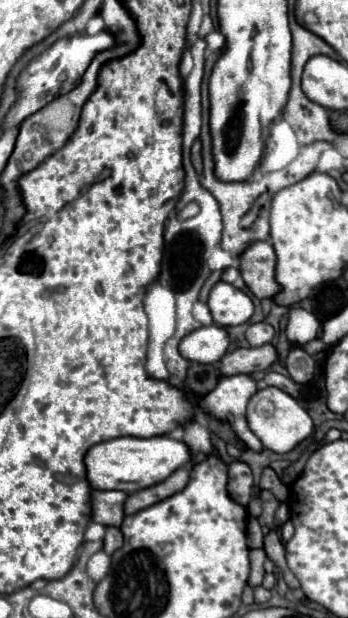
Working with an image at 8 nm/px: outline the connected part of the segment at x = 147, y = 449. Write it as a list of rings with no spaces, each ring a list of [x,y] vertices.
[[[121,436],[89,448],[83,462],[87,468],[89,486],[93,490],[137,492],[157,482],[163,482],[175,468],[187,464],[189,458],[191,458],[189,448],[179,440],[171,440],[165,436],[153,436],[153,438]]]

